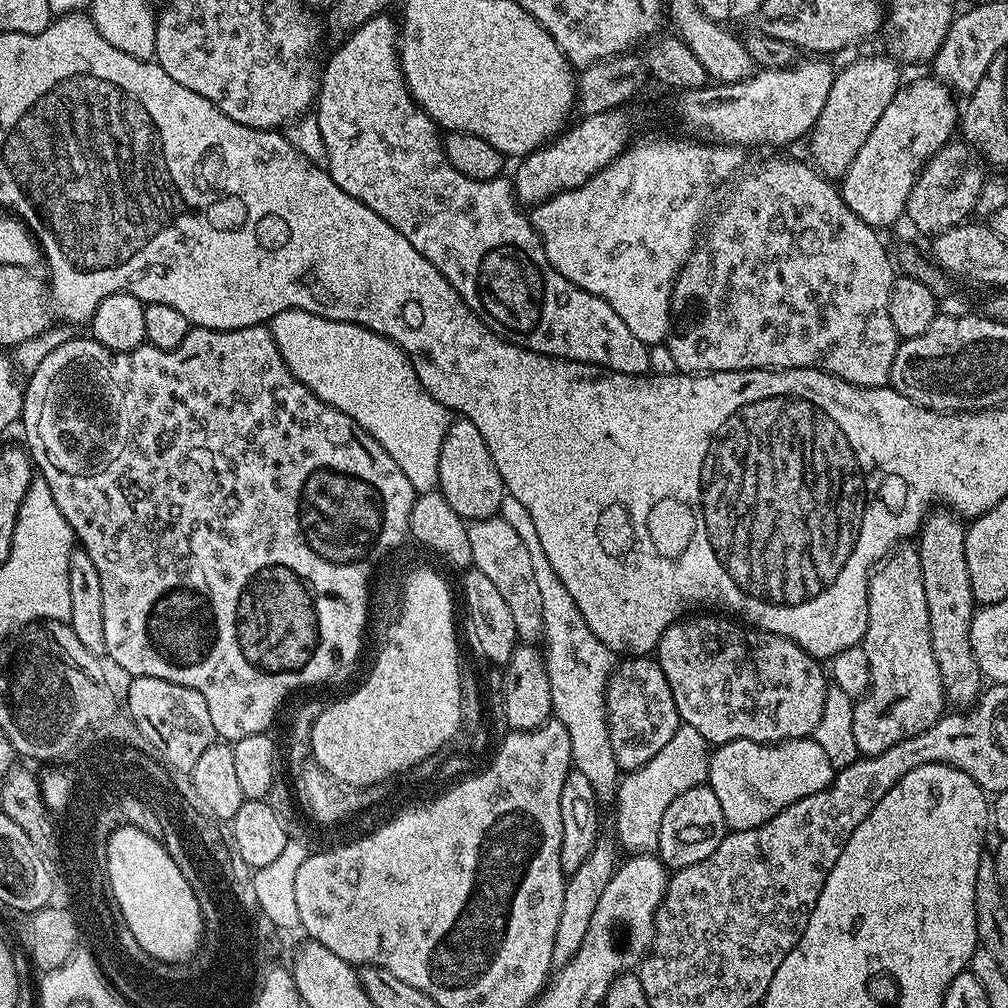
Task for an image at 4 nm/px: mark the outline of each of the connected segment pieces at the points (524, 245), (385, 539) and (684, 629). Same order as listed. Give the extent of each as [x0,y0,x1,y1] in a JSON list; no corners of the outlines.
[[314,14,649,376],[22,324,417,742],[654,614,830,746]]

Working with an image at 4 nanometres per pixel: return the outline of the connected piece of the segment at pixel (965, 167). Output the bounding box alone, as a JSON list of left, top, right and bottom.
[904,142,986,238]

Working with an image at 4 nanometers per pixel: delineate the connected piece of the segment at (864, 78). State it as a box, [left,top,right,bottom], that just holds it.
[806,54,902,178]

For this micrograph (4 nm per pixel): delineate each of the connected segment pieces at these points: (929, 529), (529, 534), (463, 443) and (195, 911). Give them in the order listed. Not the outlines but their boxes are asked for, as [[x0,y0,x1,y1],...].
[[918,510,982,710],[512,507,618,801],[438,418,506,522],[108,828,204,965]]

